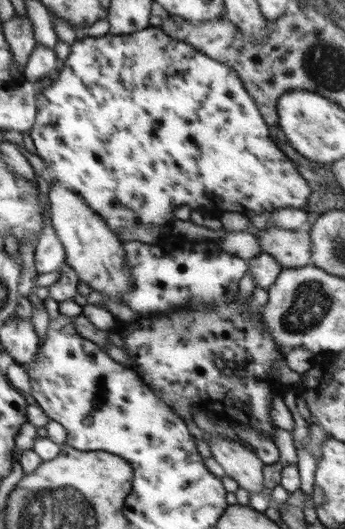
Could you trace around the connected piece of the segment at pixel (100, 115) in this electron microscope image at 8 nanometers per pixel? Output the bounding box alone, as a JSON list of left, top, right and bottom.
[29,26,314,234]

